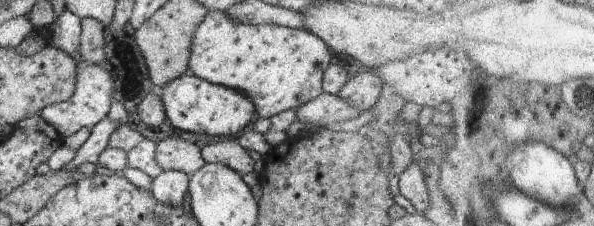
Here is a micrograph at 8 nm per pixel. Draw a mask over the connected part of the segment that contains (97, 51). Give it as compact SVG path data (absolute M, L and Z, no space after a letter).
M92 17L81 19L80 54L86 62L104 64L106 41L102 23Z

